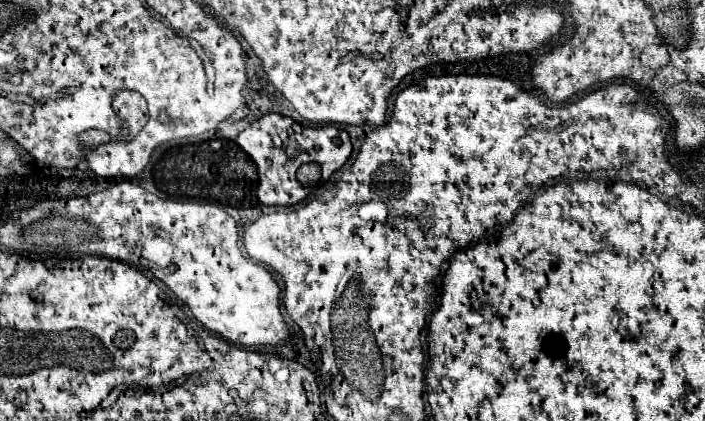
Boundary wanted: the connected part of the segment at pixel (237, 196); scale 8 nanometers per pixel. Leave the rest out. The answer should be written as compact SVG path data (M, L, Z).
M222 123L218 129L208 131L198 137L186 137L178 141L162 143L154 149L150 163L138 177L138 183L162 197L188 203L216 203L228 215L232 215L242 227L252 223L262 215L262 205L256 197L256 165L254 161L236 145L234 127L236 123Z

